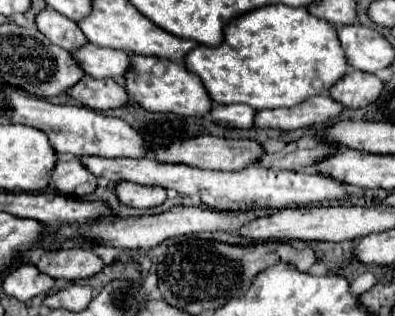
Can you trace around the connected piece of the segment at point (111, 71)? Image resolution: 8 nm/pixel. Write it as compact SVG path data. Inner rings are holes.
M92 43L74 51L78 65L92 77L112 77L120 79L126 75L126 67L130 67L130 59L124 51L96 47Z

